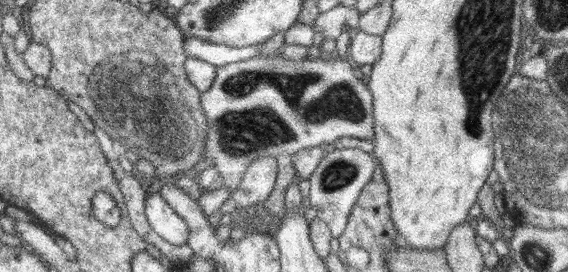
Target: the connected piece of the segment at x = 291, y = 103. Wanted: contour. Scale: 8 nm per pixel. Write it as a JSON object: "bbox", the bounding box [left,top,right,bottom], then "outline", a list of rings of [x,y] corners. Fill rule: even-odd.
{"bbox":[200,55,374,192],"outline":[[[258,55],[253,59],[247,61],[238,61],[237,63],[229,63],[223,67],[216,68],[216,77],[211,87],[207,91],[202,92],[200,95],[200,102],[208,123],[206,131],[206,144],[202,151],[203,157],[211,157],[213,159],[214,168],[219,171],[221,177],[224,179],[223,187],[229,189],[232,192],[237,189],[237,186],[241,183],[244,173],[247,171],[250,163],[253,163],[254,159],[259,159],[262,155],[271,155],[275,158],[280,153],[286,153],[287,155],[295,155],[302,149],[308,147],[319,147],[321,143],[331,144],[337,141],[340,137],[356,137],[357,139],[366,139],[367,141],[373,141],[374,132],[374,107],[373,98],[368,85],[365,84],[365,80],[359,80],[354,75],[354,64],[349,60],[330,59],[322,60],[317,58],[311,60],[309,58],[302,59],[301,61],[291,61],[281,56],[263,56]]]}

